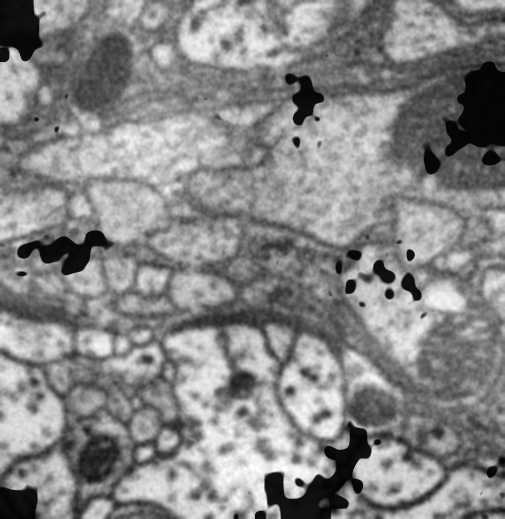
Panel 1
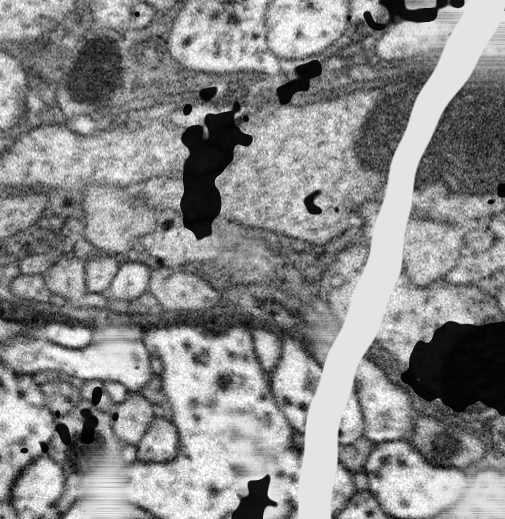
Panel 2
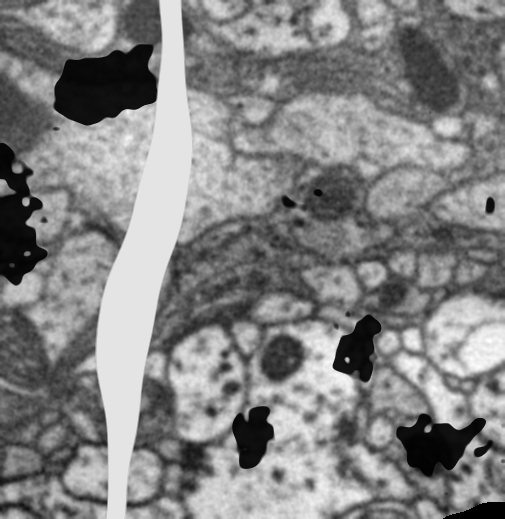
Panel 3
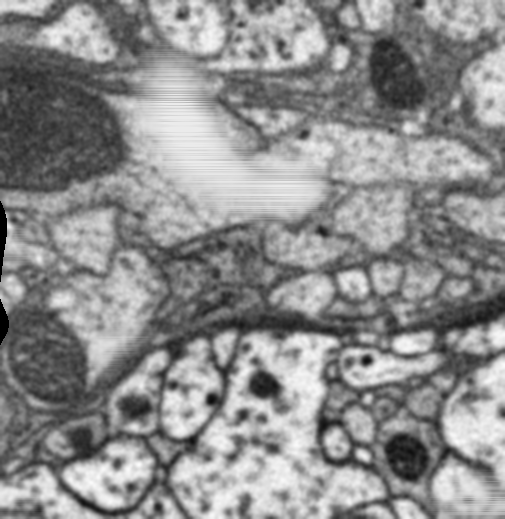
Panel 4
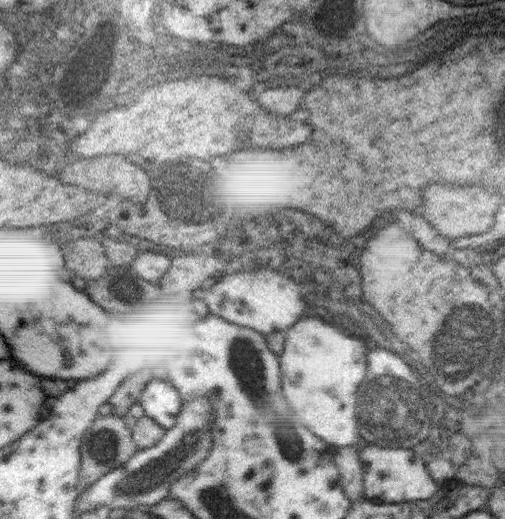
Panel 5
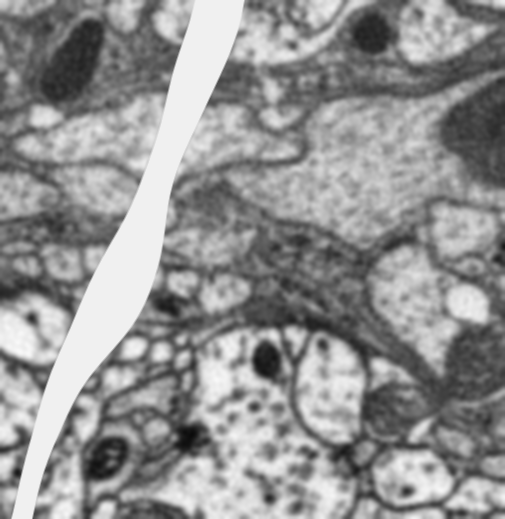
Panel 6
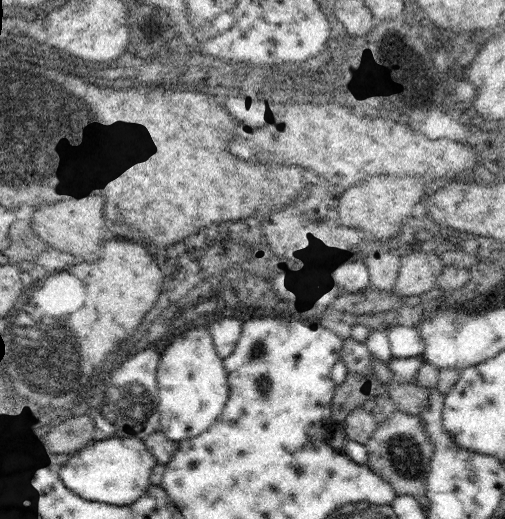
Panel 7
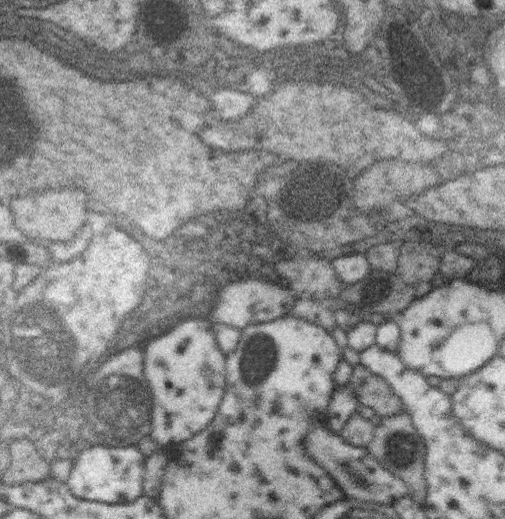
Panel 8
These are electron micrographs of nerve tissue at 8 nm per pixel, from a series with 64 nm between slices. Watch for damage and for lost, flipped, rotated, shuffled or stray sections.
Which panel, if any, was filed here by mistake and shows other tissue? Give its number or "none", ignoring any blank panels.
none

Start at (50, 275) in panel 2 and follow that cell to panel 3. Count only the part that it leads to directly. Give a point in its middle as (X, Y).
(434, 270)

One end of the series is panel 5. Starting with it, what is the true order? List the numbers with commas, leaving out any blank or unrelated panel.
5, 8, 3, 6, 7, 1, 4, 2

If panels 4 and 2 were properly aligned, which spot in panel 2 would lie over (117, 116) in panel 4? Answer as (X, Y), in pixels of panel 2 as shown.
(373, 111)

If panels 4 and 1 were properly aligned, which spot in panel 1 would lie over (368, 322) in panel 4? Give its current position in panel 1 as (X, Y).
(136, 322)

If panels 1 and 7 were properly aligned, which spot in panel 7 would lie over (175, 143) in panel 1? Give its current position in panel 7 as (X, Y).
(329, 143)

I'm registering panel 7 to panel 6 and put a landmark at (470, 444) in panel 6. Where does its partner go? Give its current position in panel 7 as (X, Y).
(50, 438)

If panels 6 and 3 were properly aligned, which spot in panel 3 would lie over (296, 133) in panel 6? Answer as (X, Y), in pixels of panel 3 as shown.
(246, 128)

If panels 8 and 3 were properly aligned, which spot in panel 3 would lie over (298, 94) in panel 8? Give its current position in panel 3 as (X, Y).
(314, 96)

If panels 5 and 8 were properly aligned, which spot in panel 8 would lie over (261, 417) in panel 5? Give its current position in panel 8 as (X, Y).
(243, 417)

